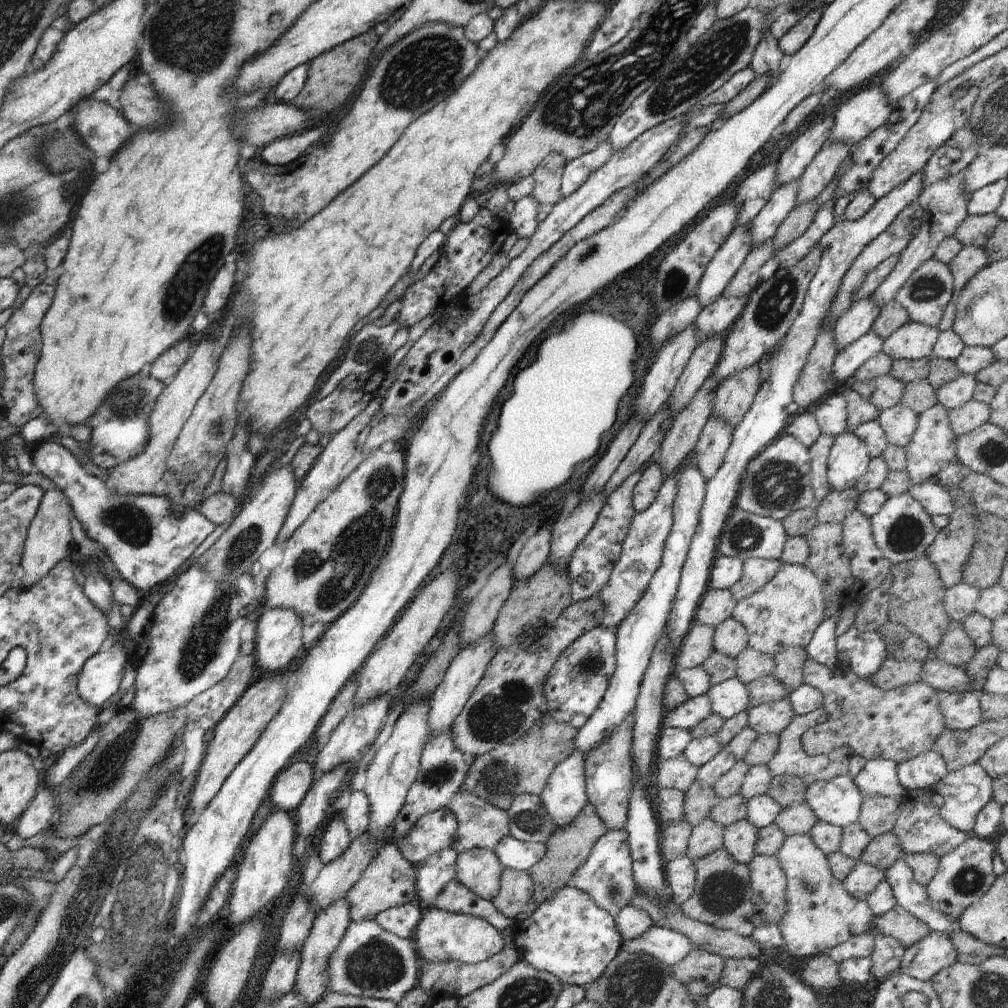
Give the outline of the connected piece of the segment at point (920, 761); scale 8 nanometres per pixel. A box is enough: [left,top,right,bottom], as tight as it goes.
[897,751,949,790]

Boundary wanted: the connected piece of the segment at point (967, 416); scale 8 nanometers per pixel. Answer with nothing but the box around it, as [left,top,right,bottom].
[949,400,990,437]

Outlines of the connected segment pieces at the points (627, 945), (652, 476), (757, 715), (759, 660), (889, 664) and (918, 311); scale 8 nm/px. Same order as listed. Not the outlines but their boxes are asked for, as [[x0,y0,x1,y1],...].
[[622,925,694,967],[633,460,664,513],[746,698,795,736],[736,647,775,685],[867,657,922,691],[895,258,954,327]]

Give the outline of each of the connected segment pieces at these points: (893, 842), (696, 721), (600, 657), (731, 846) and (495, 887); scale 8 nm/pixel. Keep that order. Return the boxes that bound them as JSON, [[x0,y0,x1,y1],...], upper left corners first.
[[859,831,905,871],[663,694,712,730],[545,625,617,730],[724,819,759,864],[455,848,502,901]]

